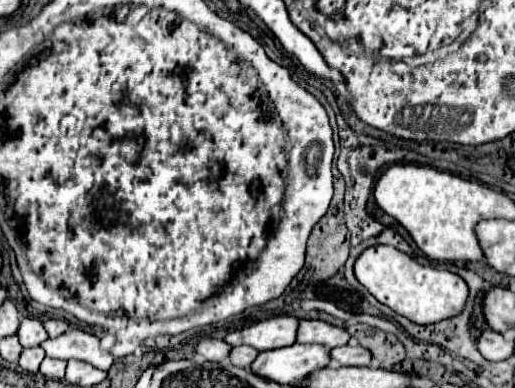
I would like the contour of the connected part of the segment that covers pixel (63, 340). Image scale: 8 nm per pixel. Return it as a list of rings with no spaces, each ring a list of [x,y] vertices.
[[[72,328],[58,338],[48,338],[42,344],[42,348],[50,358],[60,358],[60,360],[76,358],[100,370],[108,370],[114,362],[112,354],[100,348],[100,340],[94,334],[88,334],[78,328]]]

